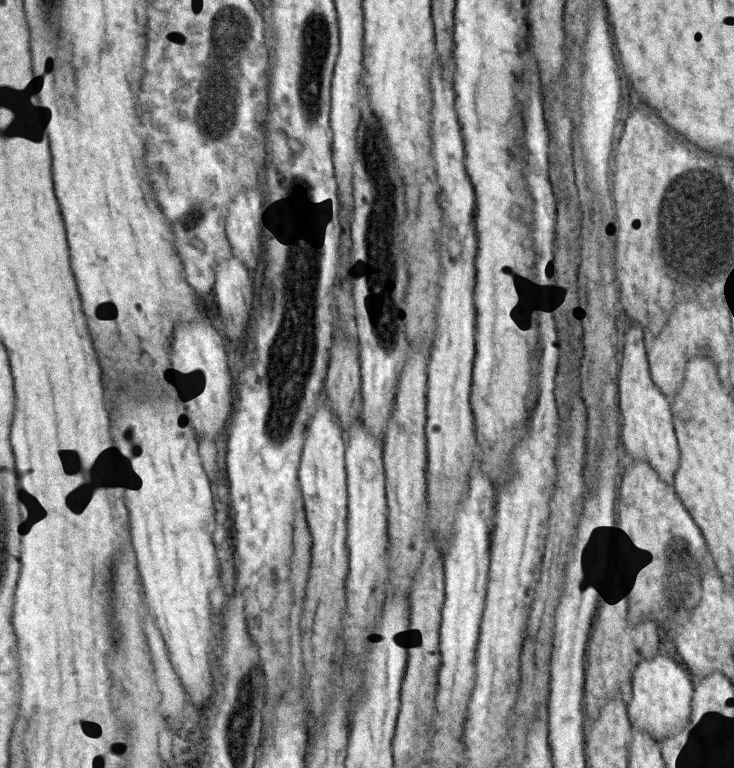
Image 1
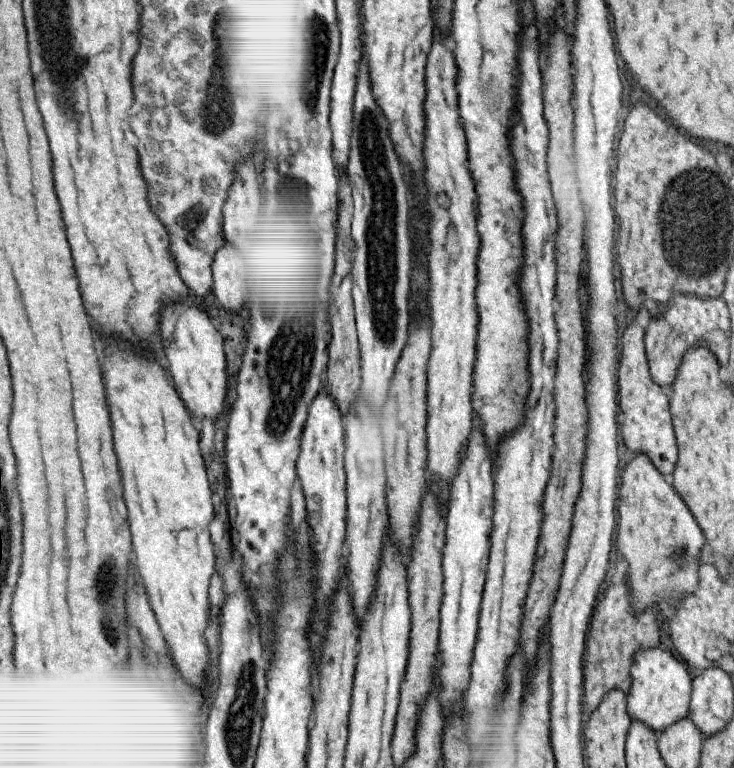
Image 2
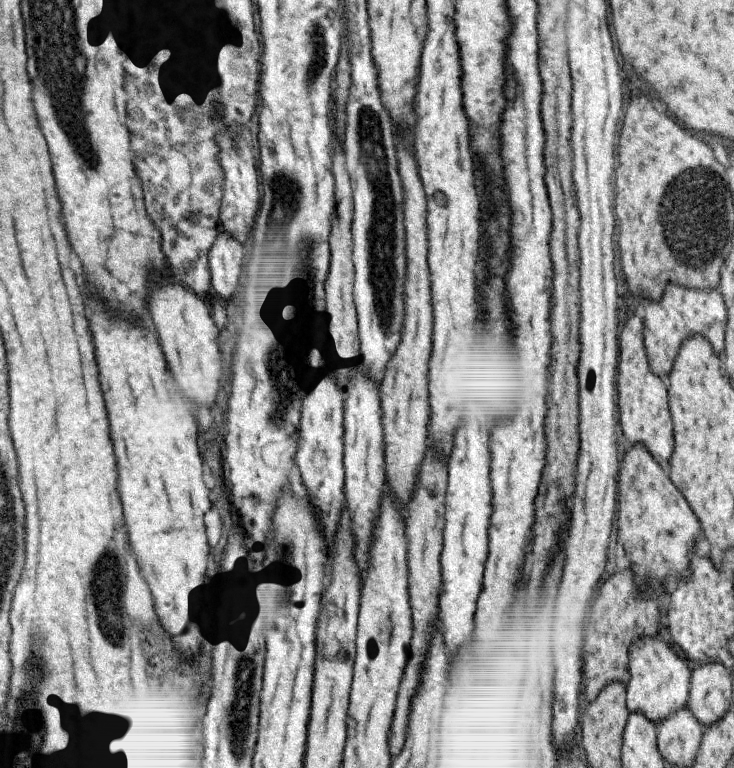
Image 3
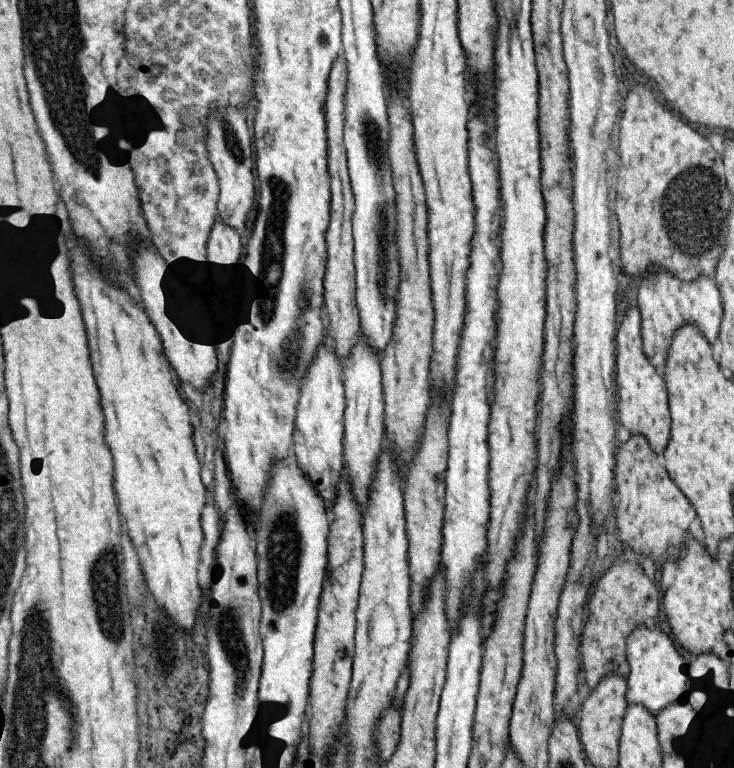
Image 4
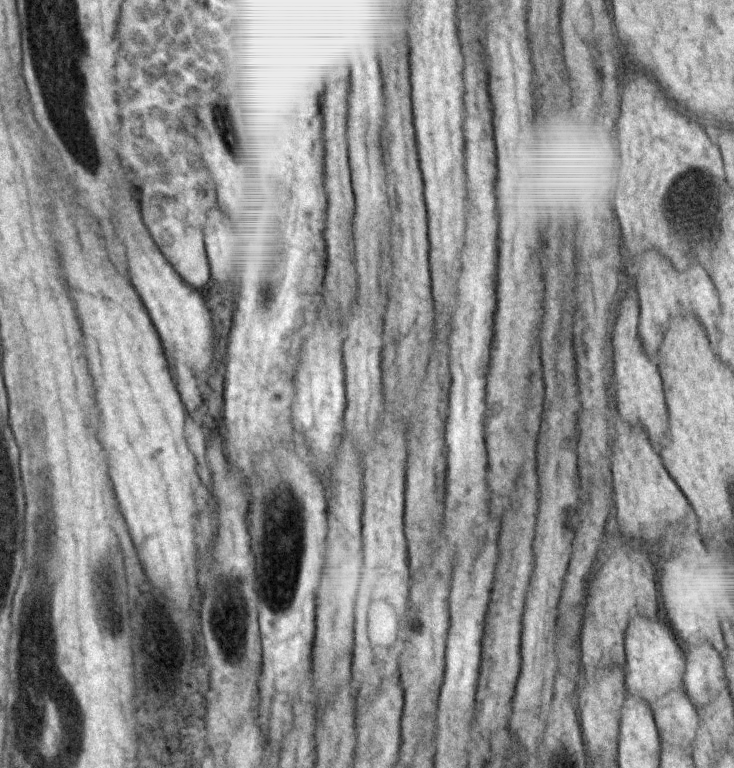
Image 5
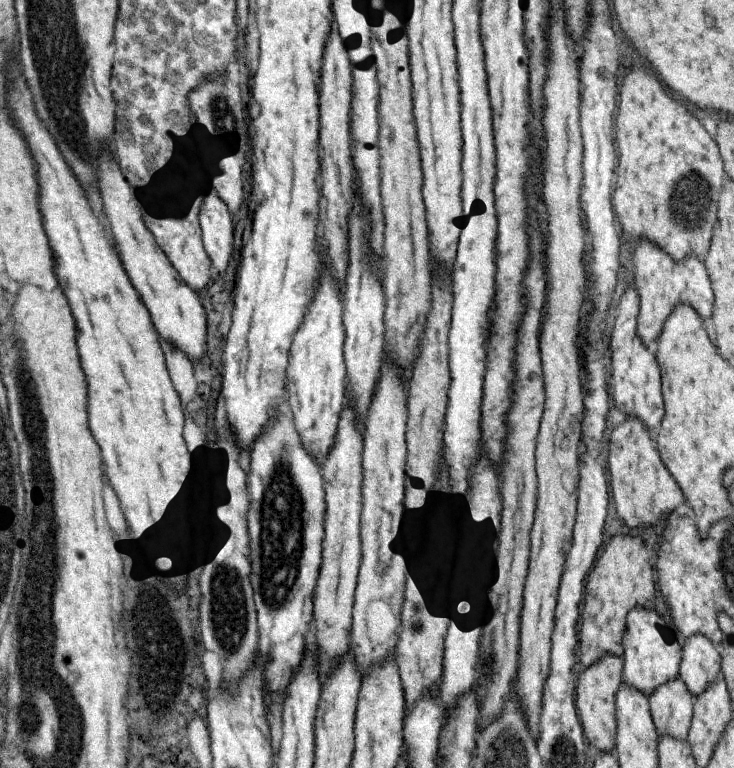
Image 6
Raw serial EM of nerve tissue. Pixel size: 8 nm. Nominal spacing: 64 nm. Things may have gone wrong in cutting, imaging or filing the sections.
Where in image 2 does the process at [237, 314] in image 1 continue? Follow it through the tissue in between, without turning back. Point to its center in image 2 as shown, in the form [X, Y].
[228, 268]

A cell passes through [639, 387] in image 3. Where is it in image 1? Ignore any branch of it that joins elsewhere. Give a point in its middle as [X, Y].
[648, 434]

